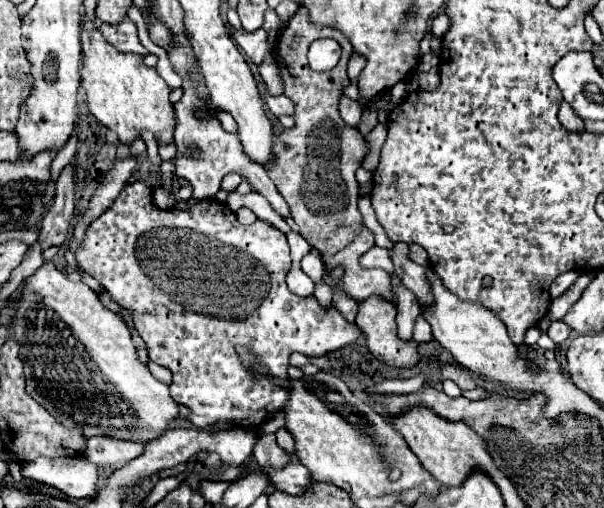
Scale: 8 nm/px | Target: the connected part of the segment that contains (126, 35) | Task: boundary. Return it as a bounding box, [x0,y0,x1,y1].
[101,18,149,54]

